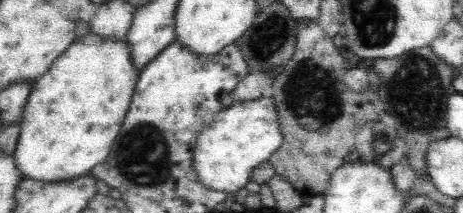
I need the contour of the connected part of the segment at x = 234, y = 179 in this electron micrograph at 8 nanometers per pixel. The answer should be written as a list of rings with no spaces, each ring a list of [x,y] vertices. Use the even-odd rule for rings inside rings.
[[[273,96],[235,101],[231,107],[218,112],[210,127],[198,135],[193,151],[193,166],[200,181],[214,191],[235,193],[239,189],[244,189],[252,170],[256,169],[260,163],[266,162],[283,143],[283,133],[280,131],[278,117],[277,105],[275,105]]]

